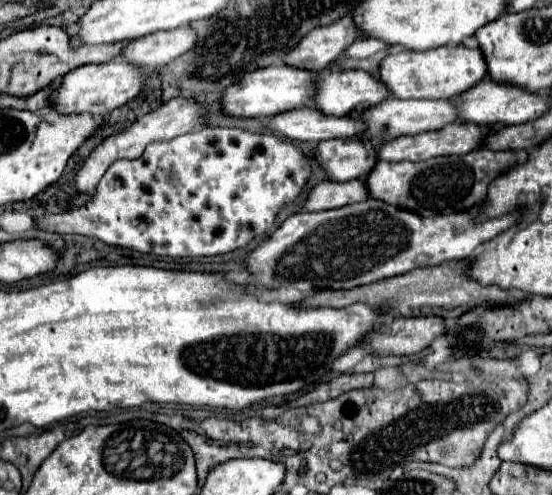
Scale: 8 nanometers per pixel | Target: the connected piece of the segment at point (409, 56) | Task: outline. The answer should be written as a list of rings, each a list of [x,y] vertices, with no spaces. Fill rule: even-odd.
[[[445,46],[425,52],[397,52],[381,60],[379,82],[385,84],[393,98],[423,98],[423,100],[449,100],[477,84],[487,72],[485,60],[479,48]],[[441,90],[441,92],[439,92]]]

